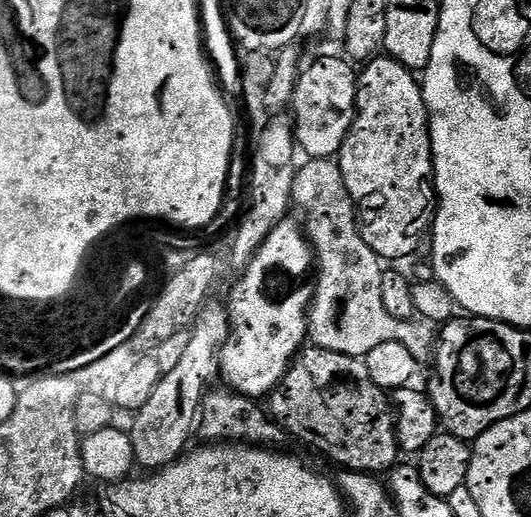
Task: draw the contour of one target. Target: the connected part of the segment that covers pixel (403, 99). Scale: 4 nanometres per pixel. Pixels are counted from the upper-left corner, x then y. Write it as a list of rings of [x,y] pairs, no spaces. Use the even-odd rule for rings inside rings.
[[[396,71],[400,73],[368,73],[363,74],[362,84],[356,94],[356,122],[352,124],[352,129],[348,132],[348,138],[344,141],[344,148],[338,154],[340,161],[339,180],[348,188],[358,210],[358,220],[360,222],[360,233],[366,239],[366,243],[385,262],[400,261],[403,257],[412,257],[420,249],[420,244],[425,244],[426,238],[431,234],[432,227],[436,219],[438,208],[438,198],[434,188],[434,174],[432,171],[432,133],[428,130],[428,108],[424,102],[424,90],[417,74],[412,71]]]

